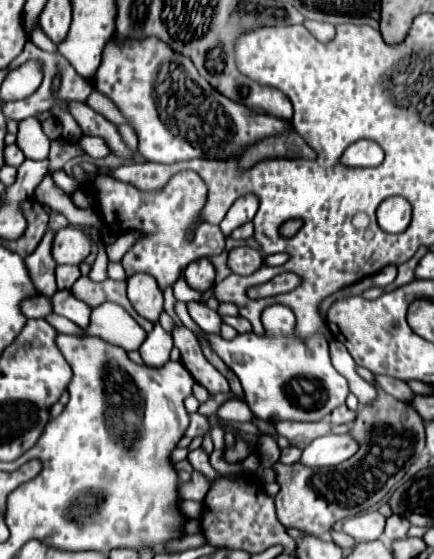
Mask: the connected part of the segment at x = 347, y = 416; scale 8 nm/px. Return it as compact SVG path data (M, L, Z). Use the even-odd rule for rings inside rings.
M341 405L329 415L329 421L333 425L349 425L349 423L353 423L353 415L355 415L355 411L349 411L347 405Z

